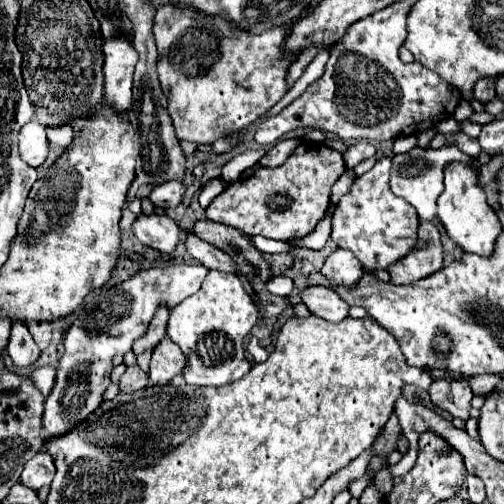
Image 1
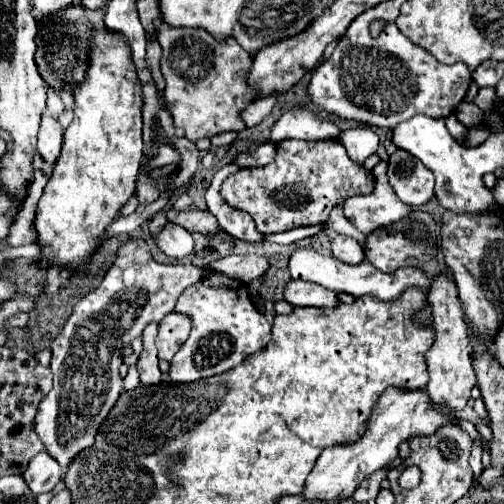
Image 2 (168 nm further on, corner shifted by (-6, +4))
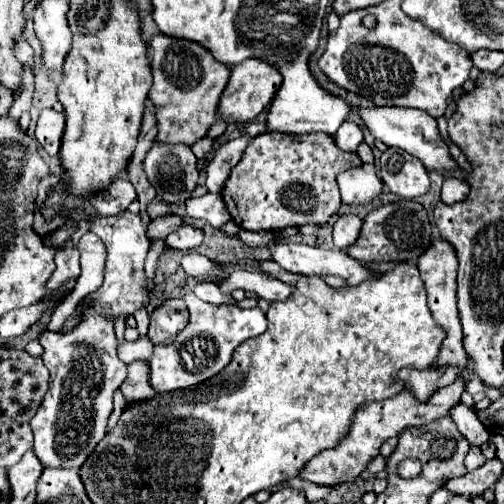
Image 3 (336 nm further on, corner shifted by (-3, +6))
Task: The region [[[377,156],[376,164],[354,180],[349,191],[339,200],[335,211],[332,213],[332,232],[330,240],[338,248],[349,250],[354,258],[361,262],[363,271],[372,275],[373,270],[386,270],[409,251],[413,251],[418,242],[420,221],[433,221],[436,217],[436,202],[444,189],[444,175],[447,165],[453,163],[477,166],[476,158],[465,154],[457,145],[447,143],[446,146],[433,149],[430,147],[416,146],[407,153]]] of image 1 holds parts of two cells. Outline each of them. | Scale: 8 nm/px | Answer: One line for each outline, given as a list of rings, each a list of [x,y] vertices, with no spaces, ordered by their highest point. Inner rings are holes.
[[[447,143],[446,146],[433,149],[416,146],[407,153],[391,154],[390,187],[393,194],[405,199],[416,209],[420,221],[433,221],[436,217],[436,202],[444,189],[444,175],[447,165],[453,163],[477,166],[476,158],[465,154],[457,145]]]
[[[377,156],[376,164],[354,180],[349,191],[339,200],[332,213],[332,232],[330,240],[338,248],[349,250],[361,262],[363,271],[372,275],[373,270],[386,270],[418,242],[420,219],[413,205],[393,194],[390,187],[392,157]]]

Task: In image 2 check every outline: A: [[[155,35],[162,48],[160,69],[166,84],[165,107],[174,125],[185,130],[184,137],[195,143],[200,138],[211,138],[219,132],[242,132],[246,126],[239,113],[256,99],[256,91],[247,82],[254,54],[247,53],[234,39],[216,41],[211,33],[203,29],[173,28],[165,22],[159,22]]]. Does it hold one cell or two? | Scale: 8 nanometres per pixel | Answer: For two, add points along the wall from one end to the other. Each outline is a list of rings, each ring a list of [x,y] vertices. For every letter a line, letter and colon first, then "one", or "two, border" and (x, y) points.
A: one

